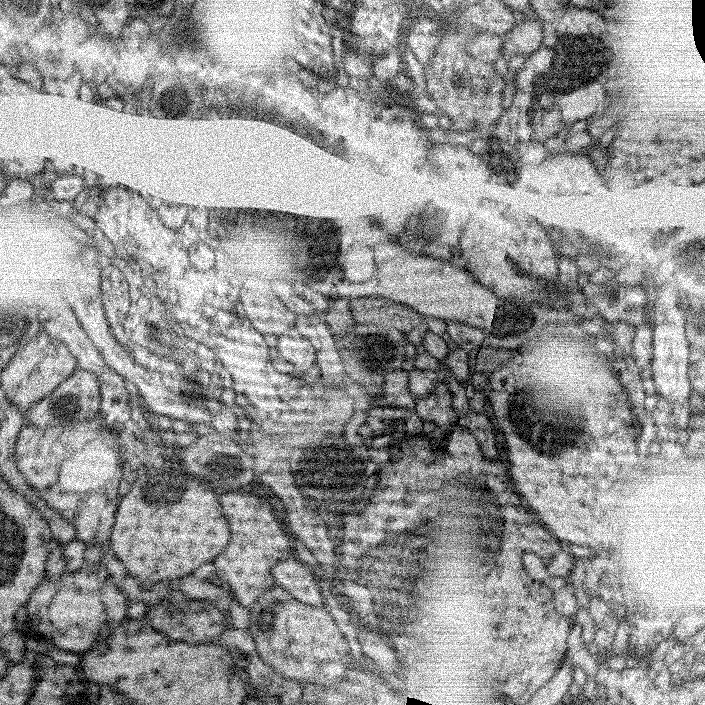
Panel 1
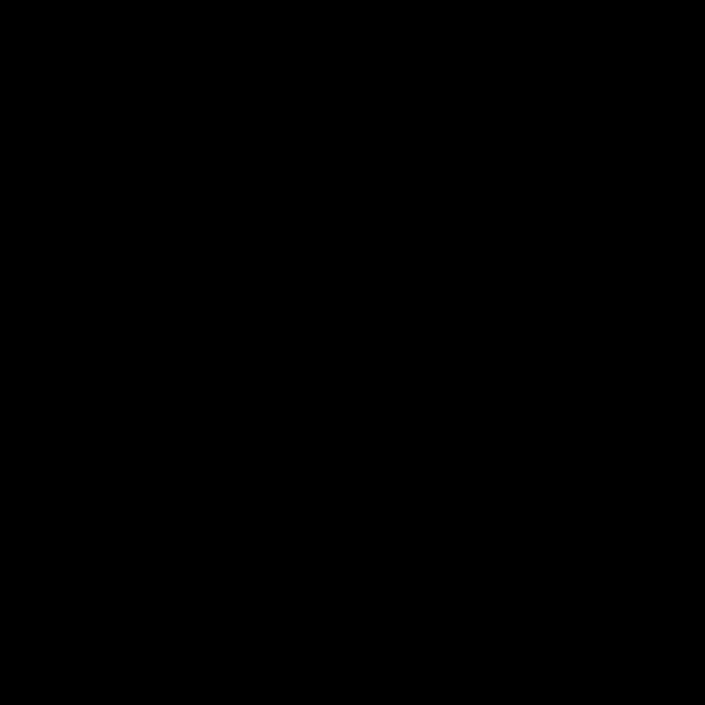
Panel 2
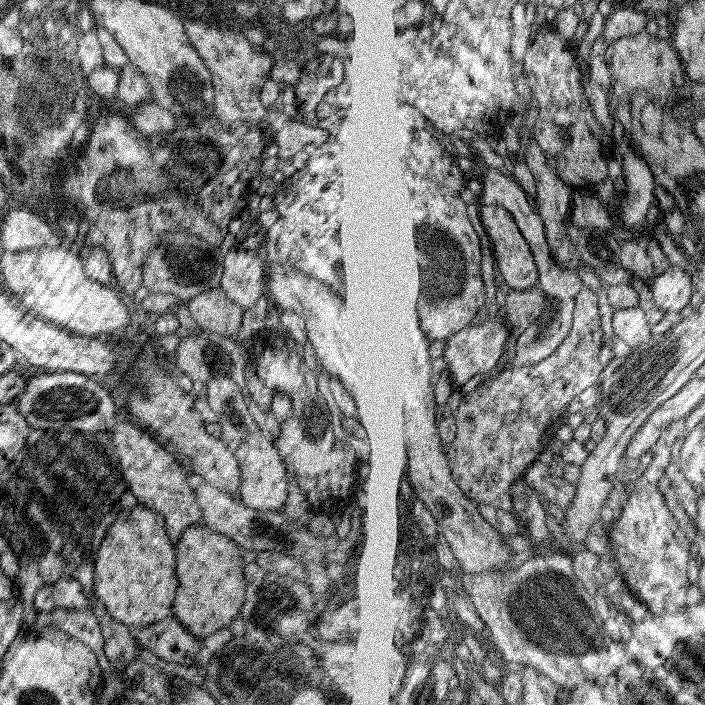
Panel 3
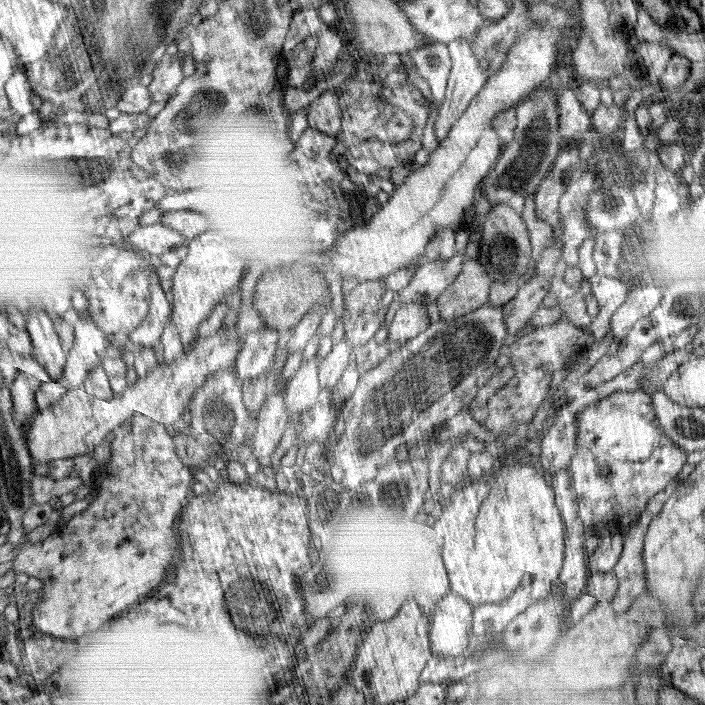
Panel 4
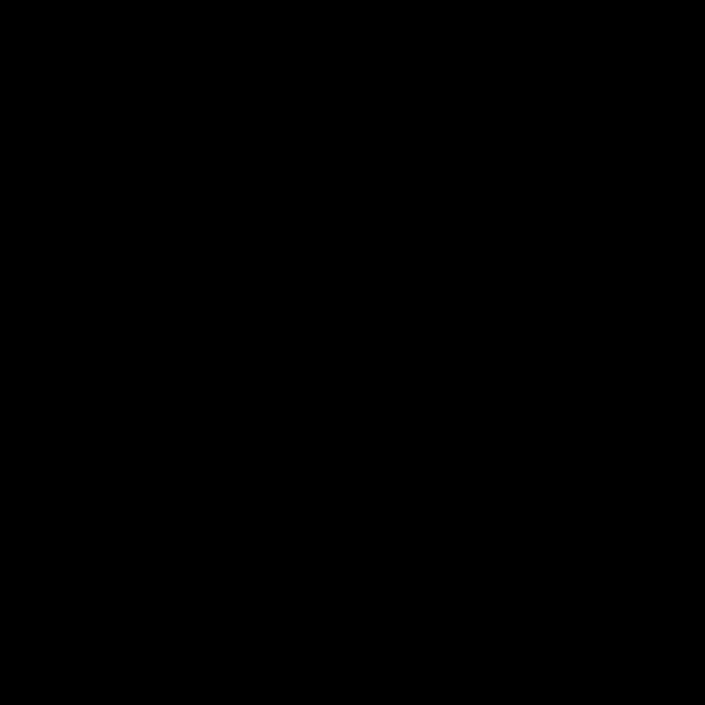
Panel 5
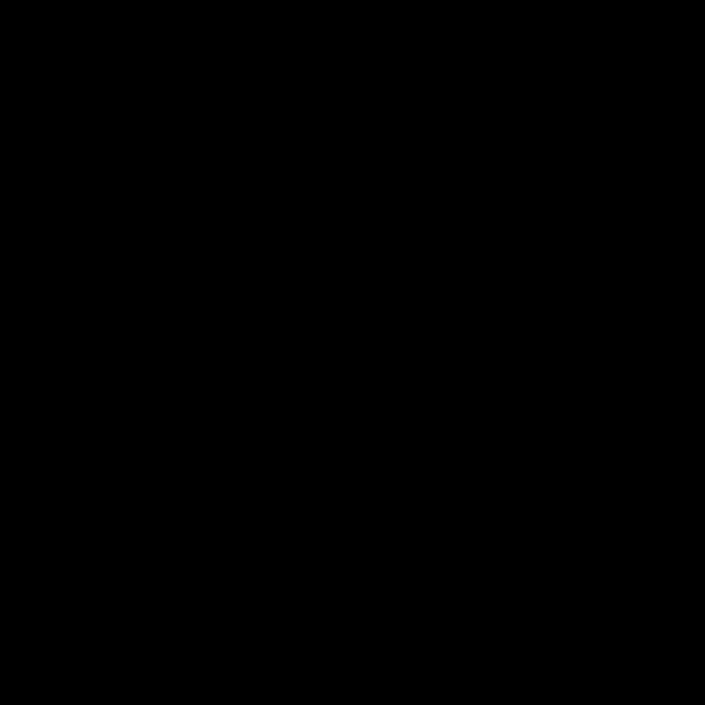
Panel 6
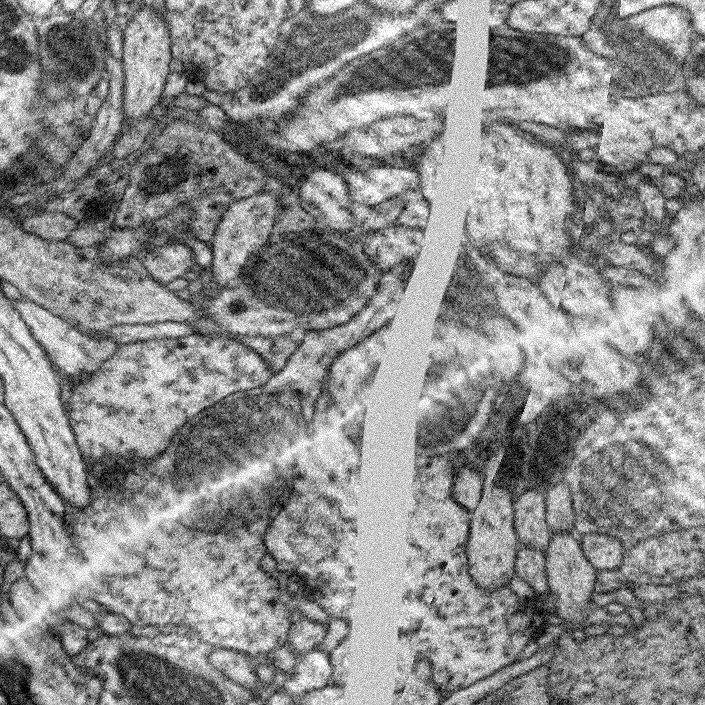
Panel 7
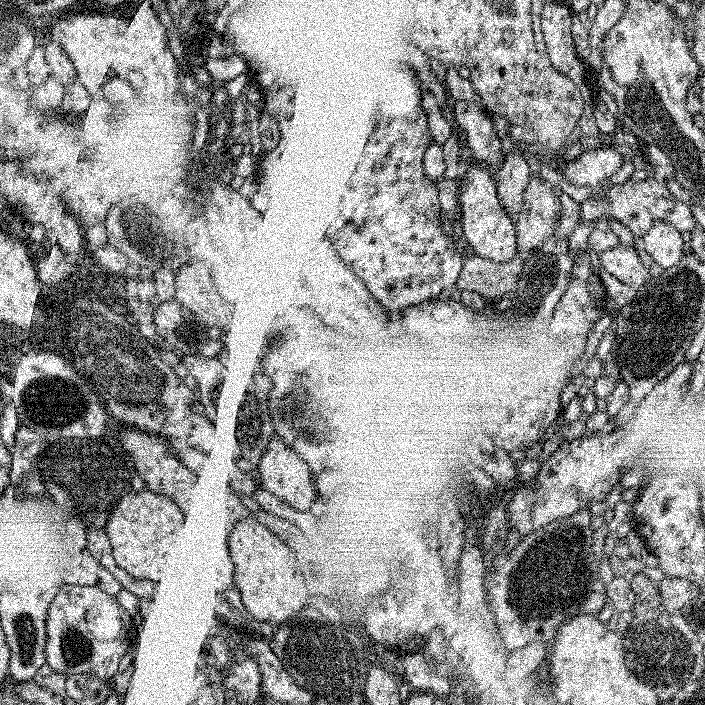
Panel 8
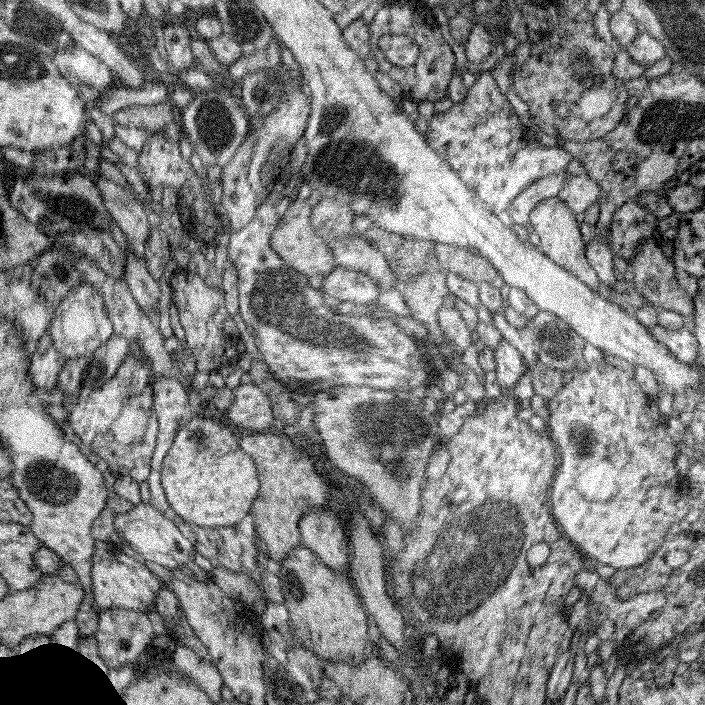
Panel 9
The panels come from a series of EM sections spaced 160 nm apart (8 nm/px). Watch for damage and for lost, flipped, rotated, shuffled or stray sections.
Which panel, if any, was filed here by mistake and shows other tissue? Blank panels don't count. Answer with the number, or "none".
7

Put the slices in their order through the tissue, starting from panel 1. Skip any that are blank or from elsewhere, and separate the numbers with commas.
1, 9, 4, 8, 3

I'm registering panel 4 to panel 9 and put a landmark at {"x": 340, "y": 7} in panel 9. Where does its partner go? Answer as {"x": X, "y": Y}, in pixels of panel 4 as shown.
{"x": 460, "y": 87}

